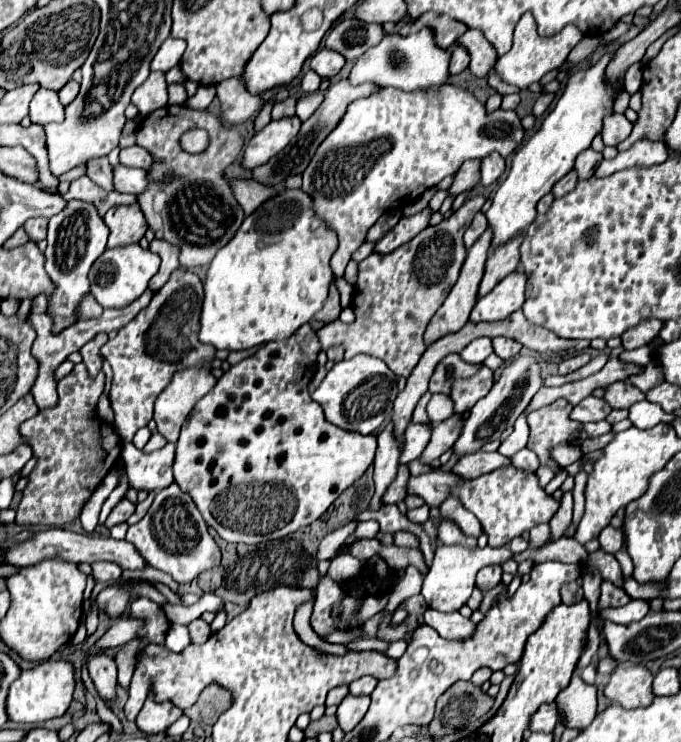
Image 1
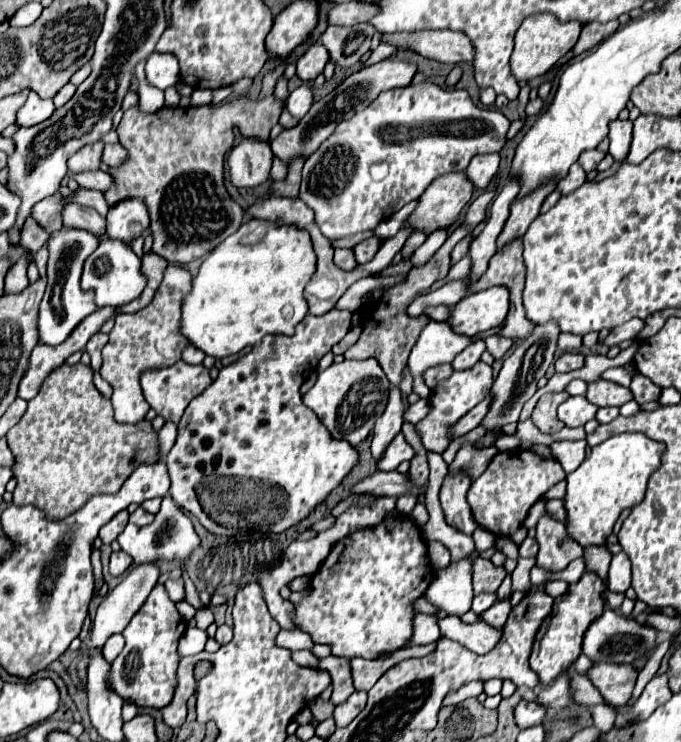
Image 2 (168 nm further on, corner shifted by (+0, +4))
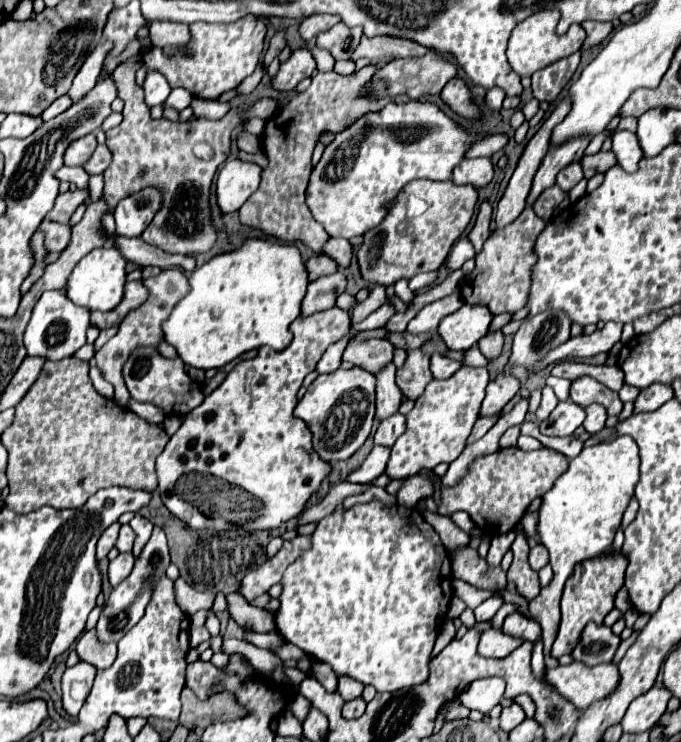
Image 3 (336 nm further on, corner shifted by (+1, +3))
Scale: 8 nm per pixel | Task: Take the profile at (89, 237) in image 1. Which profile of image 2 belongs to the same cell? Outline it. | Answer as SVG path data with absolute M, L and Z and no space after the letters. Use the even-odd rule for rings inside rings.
M61 229L59 233L53 233L49 237L49 263L47 263L47 277L49 285L45 291L45 297L39 307L37 315L37 329L39 329L39 343L45 345L59 345L63 343L73 329L87 317L91 315L97 305L93 303L93 293L81 291L79 287L79 277L85 259L97 249L99 239L87 231L81 229Z

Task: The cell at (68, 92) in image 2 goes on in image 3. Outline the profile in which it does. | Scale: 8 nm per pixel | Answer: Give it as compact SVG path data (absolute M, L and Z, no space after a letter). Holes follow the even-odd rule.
M64 94L64 96L60 96L60 98L56 98L44 112L42 112L42 118L44 120L50 120L50 118L54 118L54 116L58 116L62 110L66 110L68 106L72 104L72 98L68 96L68 94Z

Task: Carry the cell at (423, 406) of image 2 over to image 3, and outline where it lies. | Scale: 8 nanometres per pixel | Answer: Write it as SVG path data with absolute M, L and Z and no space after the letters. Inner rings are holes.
M398 412L392 418L386 418L384 422L380 422L380 426L374 434L374 444L392 446L404 432L406 432L406 416Z

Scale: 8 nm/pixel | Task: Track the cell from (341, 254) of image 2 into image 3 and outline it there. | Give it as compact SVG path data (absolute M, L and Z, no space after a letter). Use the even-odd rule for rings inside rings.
M316 254L316 256L312 256L306 262L306 266L308 266L310 280L312 278L318 278L320 274L332 274L332 272L338 270L338 262L334 258L330 258L328 254Z

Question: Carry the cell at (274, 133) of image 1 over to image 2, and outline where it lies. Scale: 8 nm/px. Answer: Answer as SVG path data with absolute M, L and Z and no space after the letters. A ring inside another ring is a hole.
M243 139L227 157L229 179L237 189L253 189L269 179L273 153L269 143Z

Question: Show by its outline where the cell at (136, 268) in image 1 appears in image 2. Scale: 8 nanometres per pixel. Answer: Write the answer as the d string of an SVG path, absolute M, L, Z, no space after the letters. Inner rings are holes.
M103 239L101 245L95 249L95 253L89 255L89 261L85 261L83 265L81 289L83 291L93 289L97 307L121 307L137 299L143 287L145 287L145 277L141 275L141 259L123 241Z

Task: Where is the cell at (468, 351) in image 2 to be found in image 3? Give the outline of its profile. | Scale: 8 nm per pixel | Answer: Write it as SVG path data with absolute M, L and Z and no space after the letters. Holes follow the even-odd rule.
M434 354L430 358L430 370L434 374L434 378L442 380L442 378L450 378L456 370L460 370L464 364L460 360L452 360L452 358L446 358L446 356L438 356Z

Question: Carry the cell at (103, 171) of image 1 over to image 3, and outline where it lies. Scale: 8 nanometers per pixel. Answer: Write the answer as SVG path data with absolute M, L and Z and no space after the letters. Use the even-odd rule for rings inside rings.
M88 134L88 136L72 142L72 146L68 146L68 150L64 154L64 164L66 166L84 166L84 162L92 156L94 150L96 150L96 136Z

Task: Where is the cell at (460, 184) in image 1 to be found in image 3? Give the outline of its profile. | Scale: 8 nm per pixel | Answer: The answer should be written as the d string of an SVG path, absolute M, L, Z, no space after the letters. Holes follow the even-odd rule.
M416 180L400 192L396 206L388 212L388 218L364 234L364 242L356 252L366 286L384 284L390 286L400 278L412 278L418 272L434 272L446 260L452 244L470 224L478 192L472 186L456 186L454 182Z

